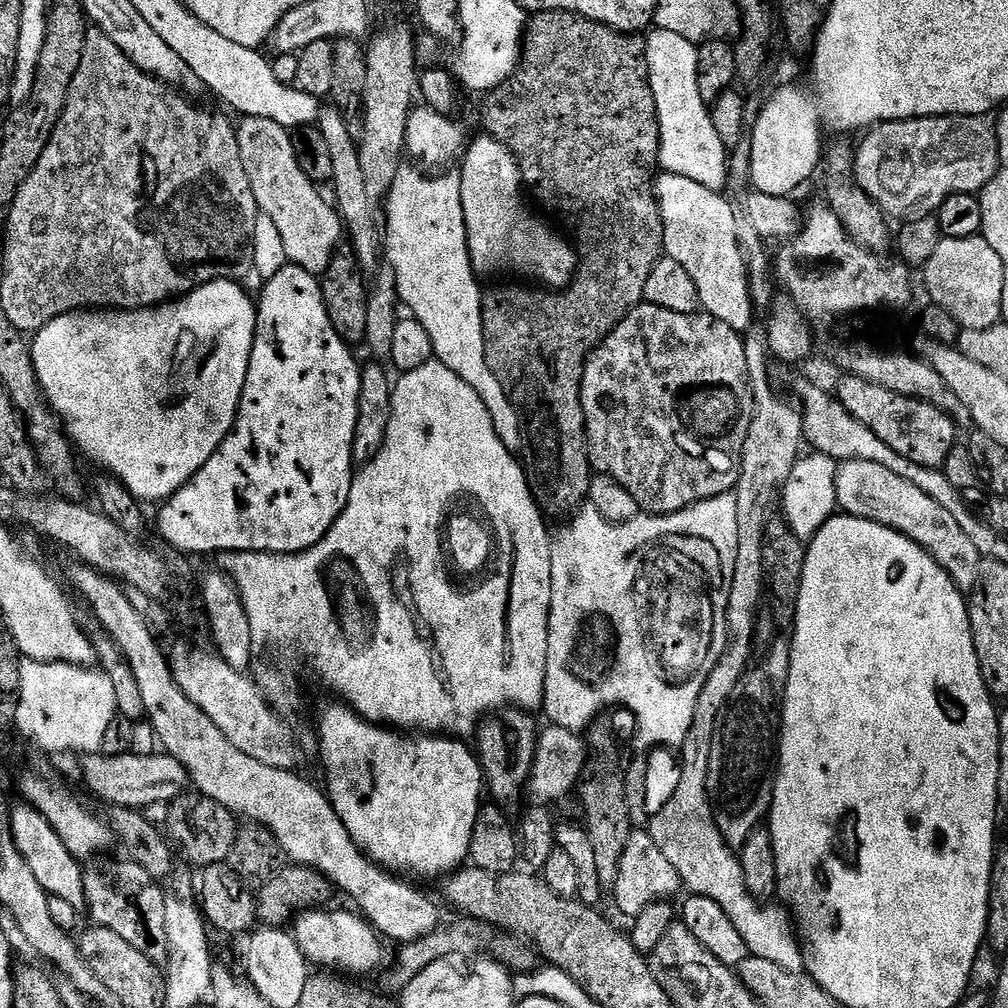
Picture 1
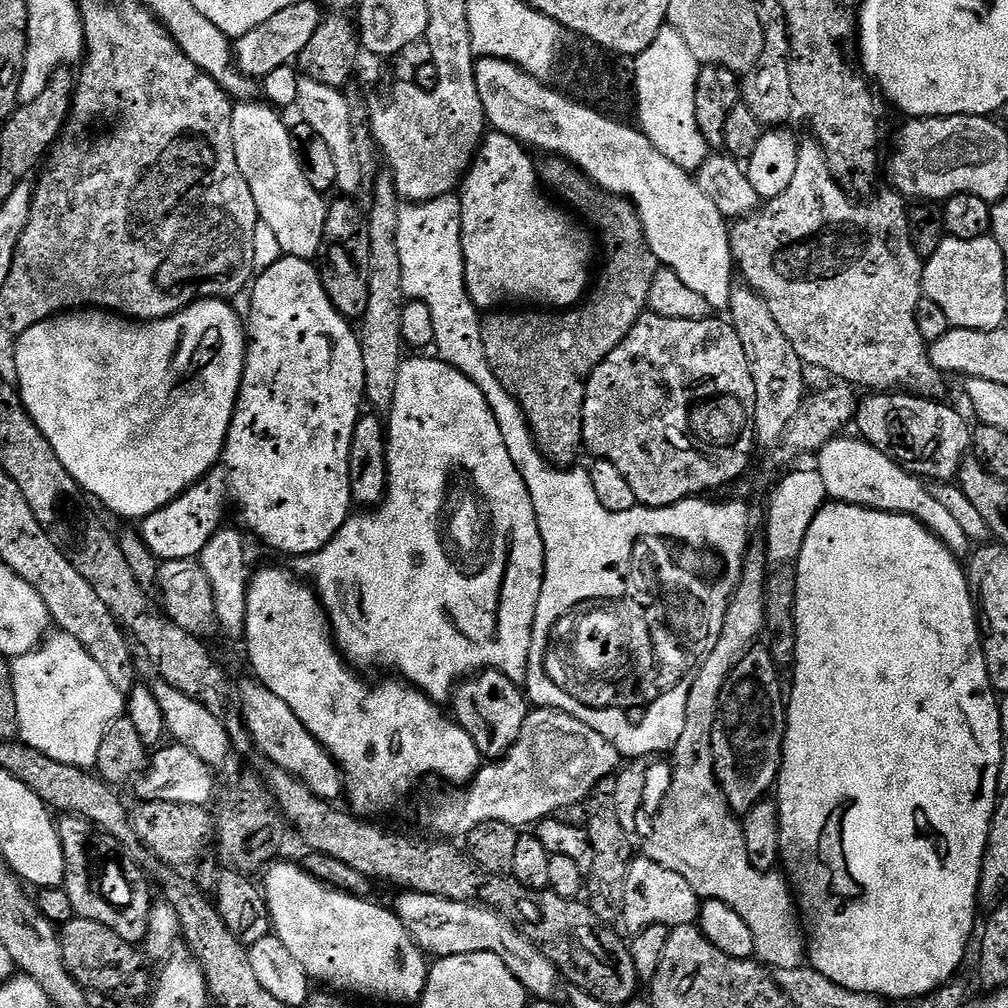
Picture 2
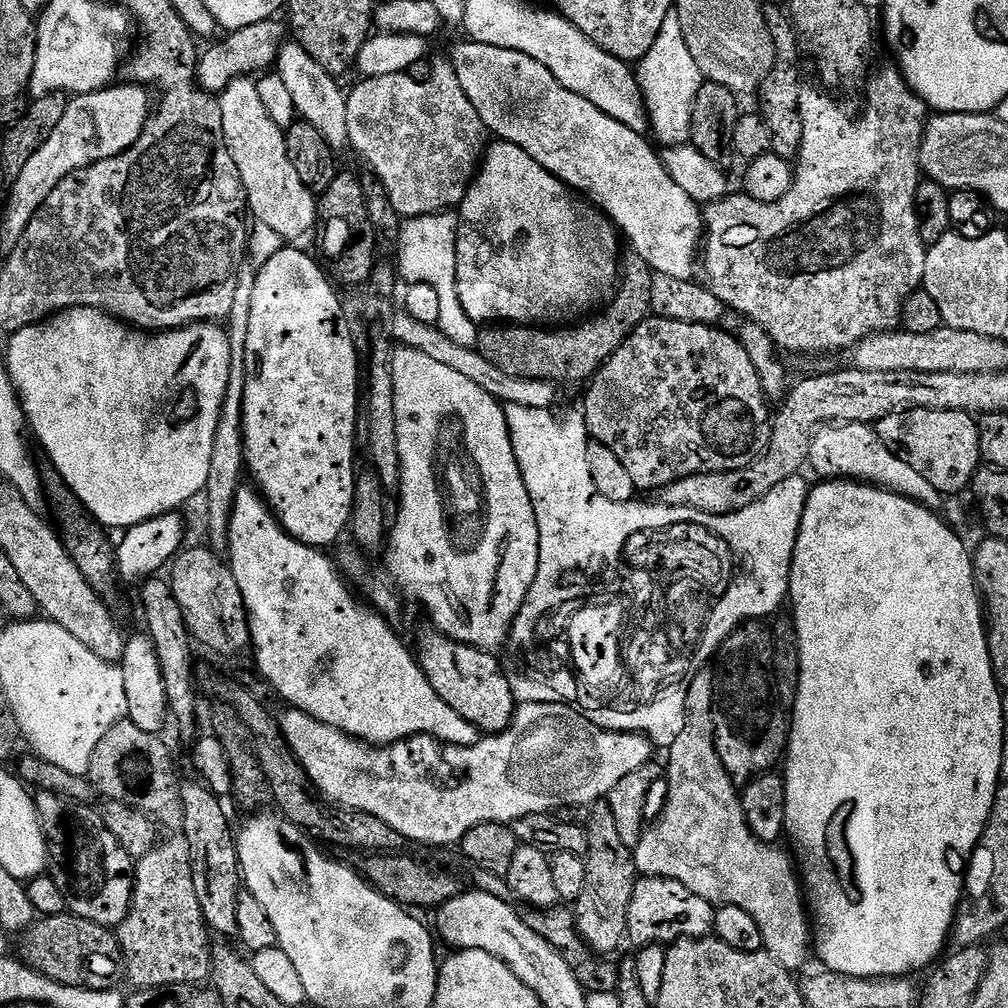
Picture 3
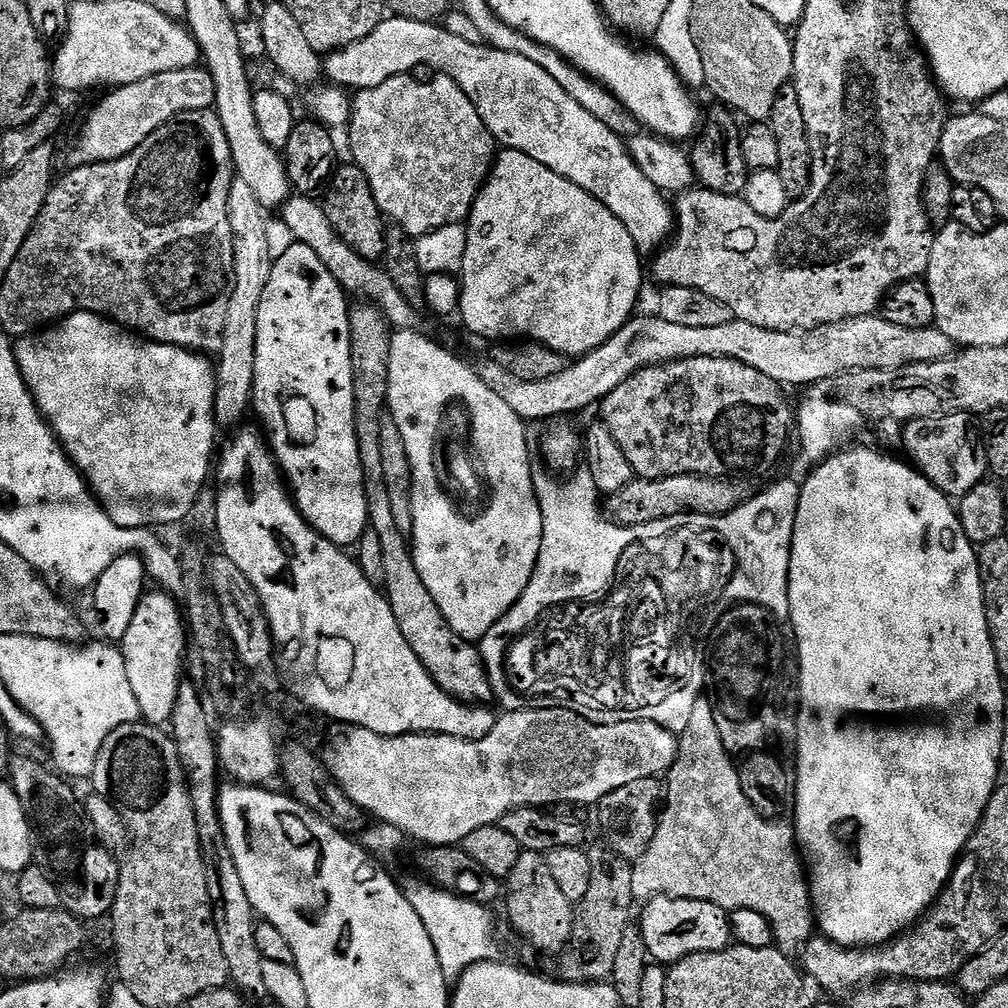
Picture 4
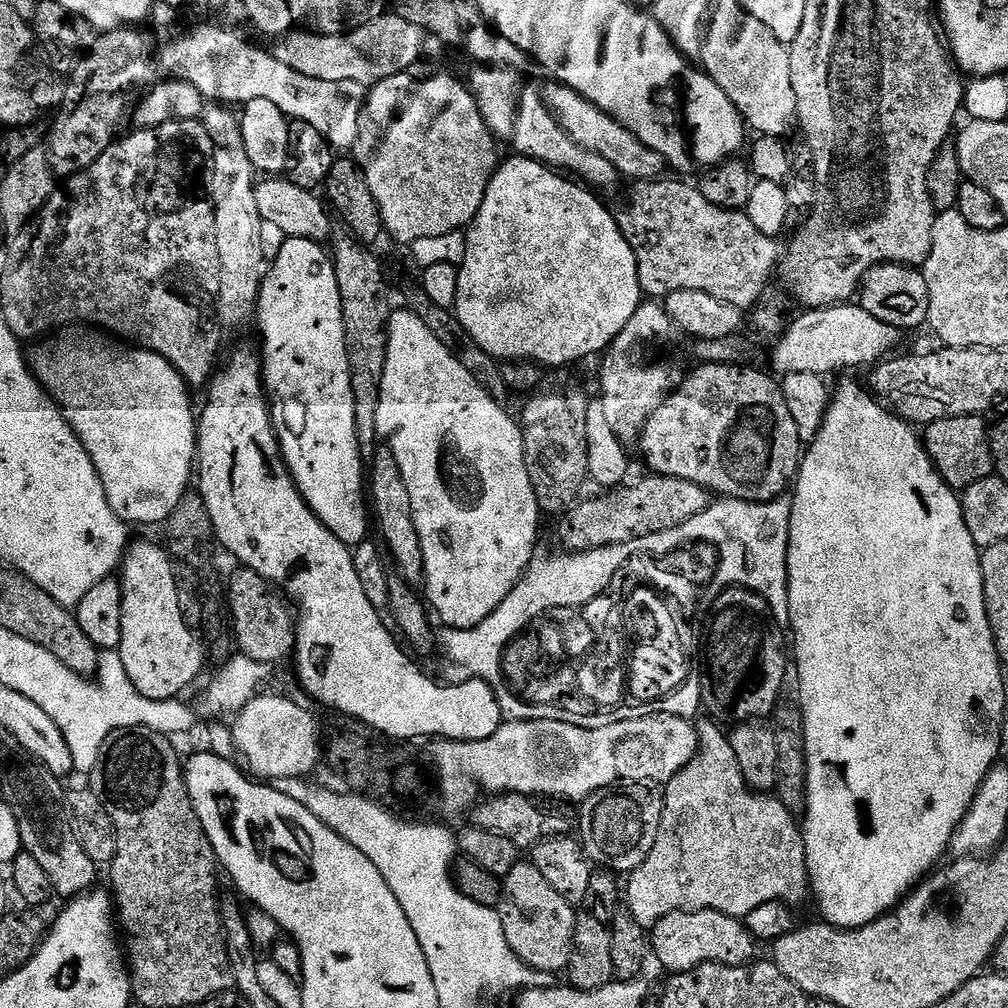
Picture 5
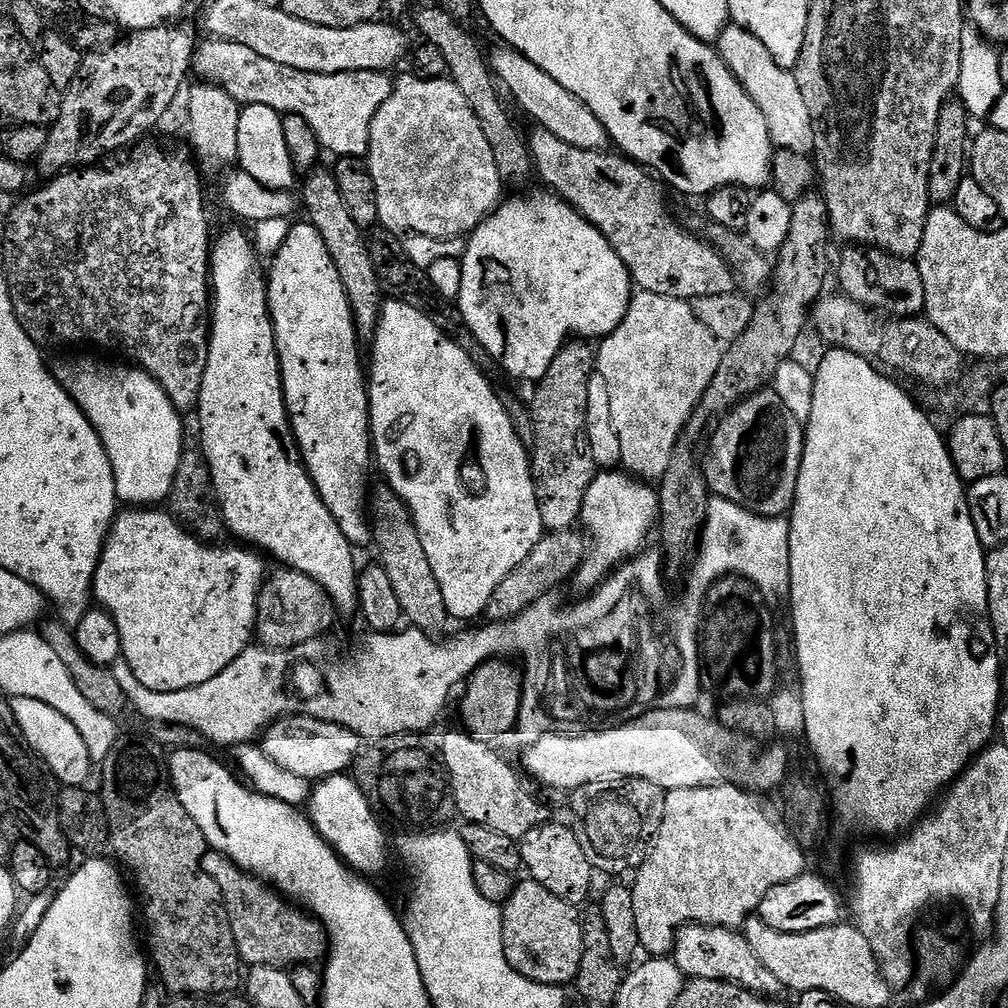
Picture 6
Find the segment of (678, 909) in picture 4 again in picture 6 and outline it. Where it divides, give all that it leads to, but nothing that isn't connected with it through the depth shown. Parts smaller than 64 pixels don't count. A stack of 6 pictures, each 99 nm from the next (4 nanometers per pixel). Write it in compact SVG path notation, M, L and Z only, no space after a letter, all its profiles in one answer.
M688 924L676 933L676 944L670 956L685 978L721 980L769 998L783 997L786 992L782 982L778 982L778 977L758 959L758 954L754 954L750 942L746 942L743 931L740 930L710 928L707 924Z

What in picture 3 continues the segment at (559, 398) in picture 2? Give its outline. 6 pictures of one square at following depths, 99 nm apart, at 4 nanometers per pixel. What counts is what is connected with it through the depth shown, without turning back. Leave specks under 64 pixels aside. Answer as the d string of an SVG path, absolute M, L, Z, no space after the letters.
M635 254L629 255L629 260L625 259L622 264L622 279L619 281L618 287L614 295L607 301L608 309L601 314L597 320L592 320L589 324L580 324L577 328L572 328L569 332L543 332L545 329L540 326L488 326L481 331L480 343L478 345L478 351L482 353L487 360L494 362L494 366L498 366L498 370L506 370L506 374L514 374L514 378L528 378L530 380L549 380L557 386L563 386L563 384L580 384L591 381L592 377L603 368L604 364L609 358L620 349L626 342L626 338L630 338L630 334L634 334L634 330L640 323L646 319L649 319L652 312L652 299L650 298L650 286L654 286L654 273L652 268L647 264L641 256Z

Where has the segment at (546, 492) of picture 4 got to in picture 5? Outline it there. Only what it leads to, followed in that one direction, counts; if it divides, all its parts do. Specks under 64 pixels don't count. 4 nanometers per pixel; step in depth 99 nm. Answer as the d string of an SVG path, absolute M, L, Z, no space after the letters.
M613 545L616 552L602 552L595 548L593 552L572 552L568 556L556 556L553 560L537 563L532 571L525 575L508 597L498 606L490 618L486 618L473 628L448 628L440 636L440 648L444 651L445 684L461 684L467 680L485 680L496 691L501 705L508 705L508 672L500 668L500 652L504 652L504 644L508 644L508 636L512 632L520 632L524 628L524 620L532 620L540 608L548 608L548 604L568 604L568 592L572 592L572 604L580 604L580 600L588 600L588 596L603 596L609 591L615 580L608 576L613 572L621 573L626 558L620 552L620 545Z

